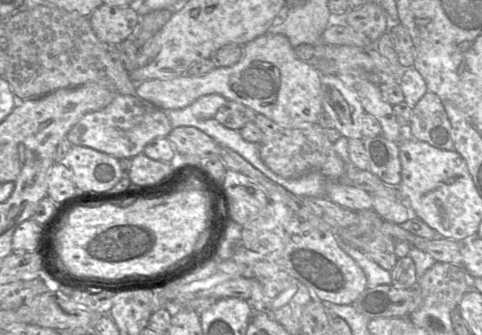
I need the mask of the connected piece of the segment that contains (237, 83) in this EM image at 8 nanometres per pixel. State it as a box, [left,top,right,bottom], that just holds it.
[135,34,322,129]

